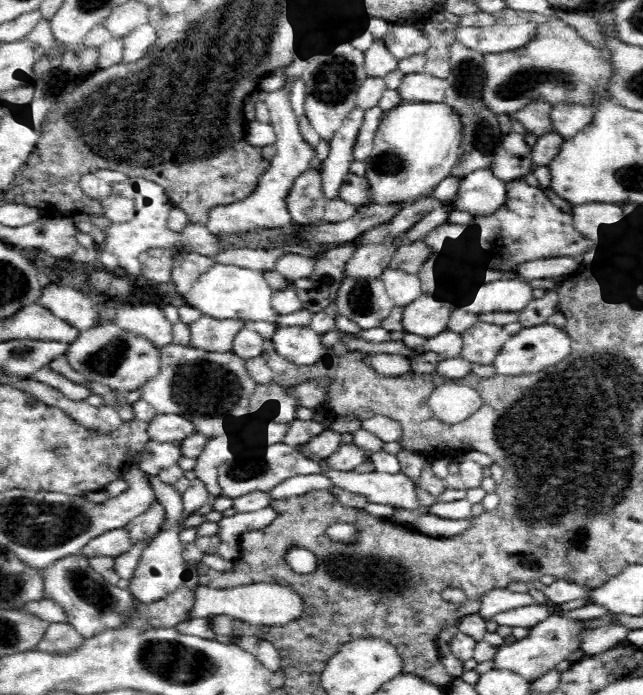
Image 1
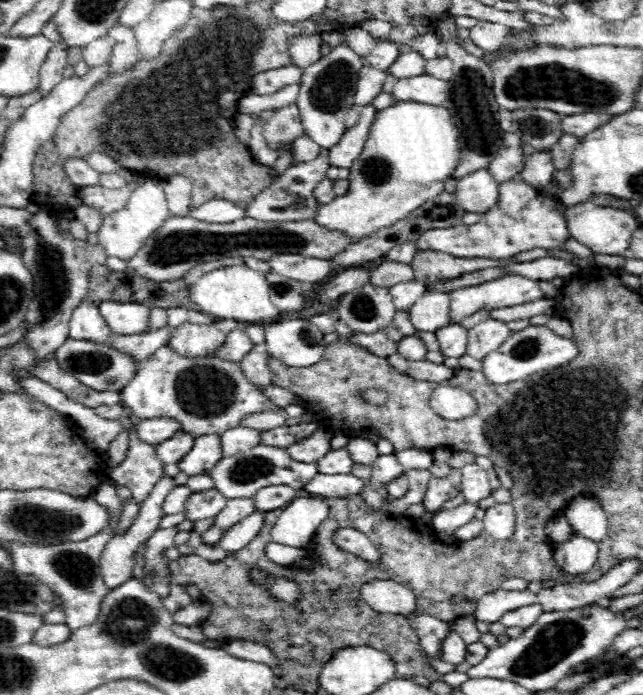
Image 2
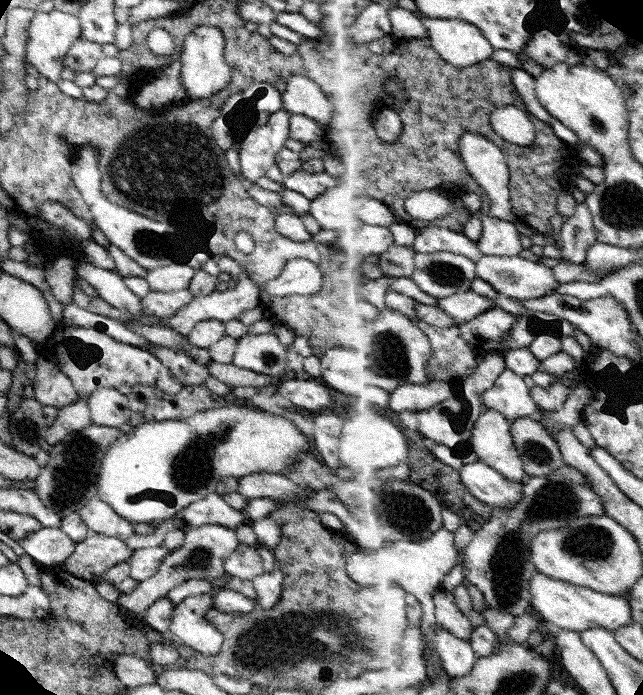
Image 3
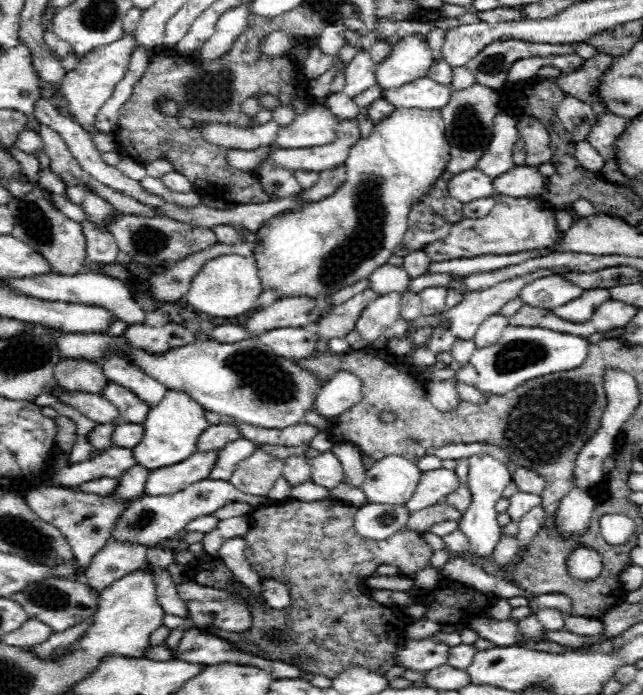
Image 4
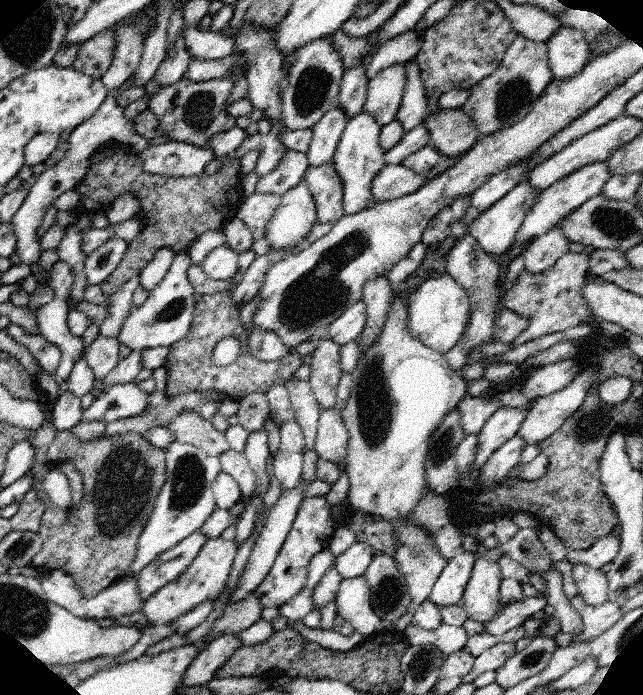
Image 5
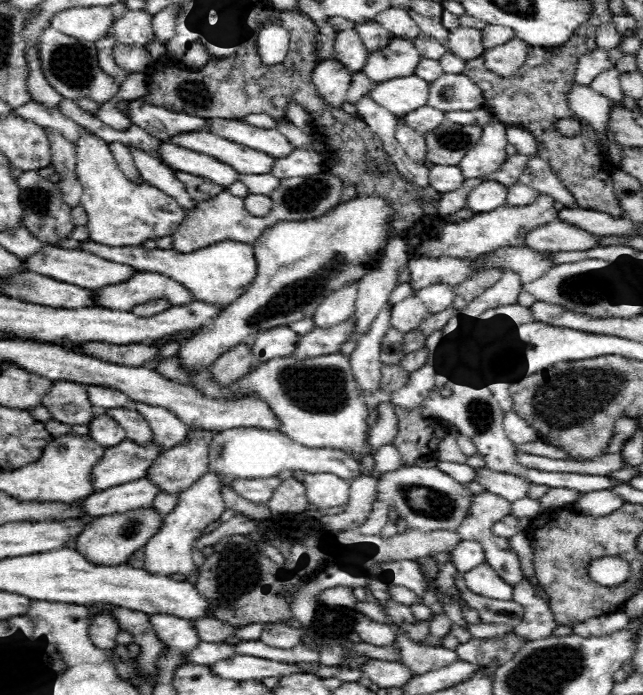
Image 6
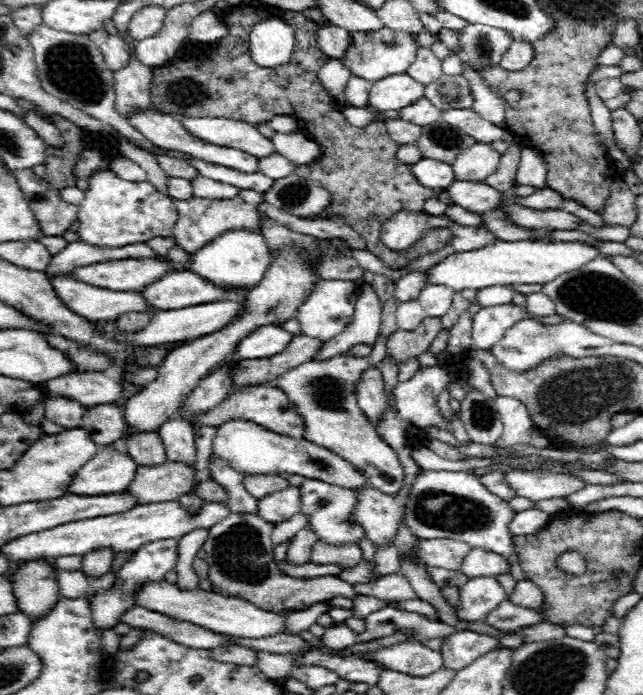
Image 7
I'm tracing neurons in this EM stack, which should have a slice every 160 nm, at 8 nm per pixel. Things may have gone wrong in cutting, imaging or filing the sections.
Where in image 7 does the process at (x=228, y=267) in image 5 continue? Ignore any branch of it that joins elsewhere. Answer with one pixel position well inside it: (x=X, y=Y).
(x=329, y=510)

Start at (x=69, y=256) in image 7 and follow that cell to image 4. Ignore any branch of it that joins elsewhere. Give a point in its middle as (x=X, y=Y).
(x=227, y=286)

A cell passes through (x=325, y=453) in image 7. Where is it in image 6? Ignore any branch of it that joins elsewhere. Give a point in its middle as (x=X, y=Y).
(x=244, y=453)

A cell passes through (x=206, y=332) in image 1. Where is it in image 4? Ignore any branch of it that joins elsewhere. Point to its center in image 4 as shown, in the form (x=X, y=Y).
(x=148, y=338)

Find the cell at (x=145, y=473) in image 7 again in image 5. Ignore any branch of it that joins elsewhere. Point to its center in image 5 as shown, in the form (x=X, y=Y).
(x=325, y=184)

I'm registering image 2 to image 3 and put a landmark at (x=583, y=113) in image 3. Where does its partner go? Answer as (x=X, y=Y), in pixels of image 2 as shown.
(x=216, y=680)

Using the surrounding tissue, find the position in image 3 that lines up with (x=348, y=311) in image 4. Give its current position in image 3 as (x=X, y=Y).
(x=280, y=370)

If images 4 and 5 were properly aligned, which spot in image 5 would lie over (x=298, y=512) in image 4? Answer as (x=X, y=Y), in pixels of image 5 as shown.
(x=213, y=222)

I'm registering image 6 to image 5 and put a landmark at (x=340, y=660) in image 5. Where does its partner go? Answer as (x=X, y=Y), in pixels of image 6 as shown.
(x=545, y=128)

